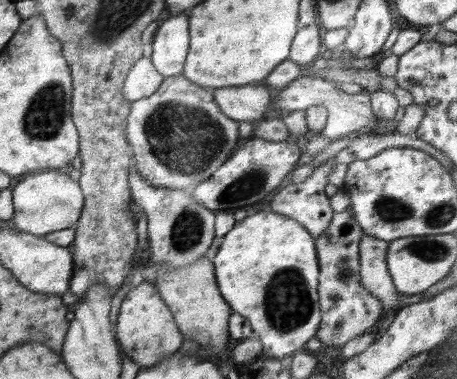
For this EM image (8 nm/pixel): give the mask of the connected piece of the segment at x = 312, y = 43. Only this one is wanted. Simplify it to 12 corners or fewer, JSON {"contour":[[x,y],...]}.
{"contour":[[318,23],[299,29],[288,58],[304,68],[319,53]]}

